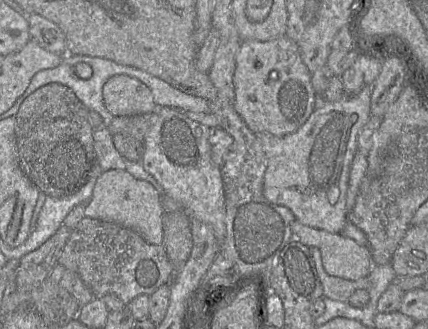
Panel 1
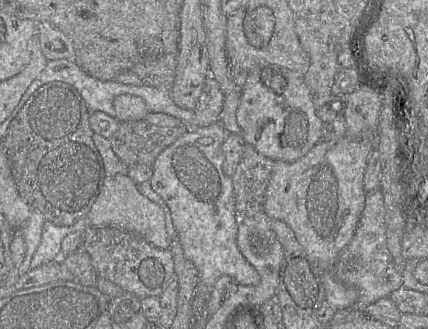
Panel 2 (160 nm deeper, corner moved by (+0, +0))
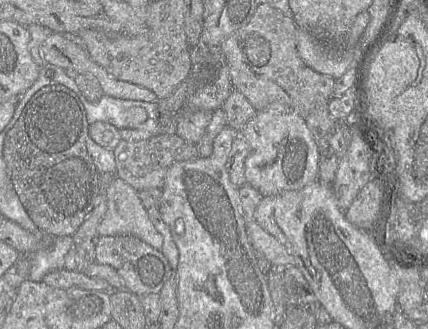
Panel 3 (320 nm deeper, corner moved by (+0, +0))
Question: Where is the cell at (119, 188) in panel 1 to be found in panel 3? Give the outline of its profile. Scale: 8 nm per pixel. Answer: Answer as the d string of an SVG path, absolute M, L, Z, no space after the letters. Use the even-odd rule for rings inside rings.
M115 177L106 196L107 211L98 227L100 236L131 235L161 250L163 238L153 226L134 188Z

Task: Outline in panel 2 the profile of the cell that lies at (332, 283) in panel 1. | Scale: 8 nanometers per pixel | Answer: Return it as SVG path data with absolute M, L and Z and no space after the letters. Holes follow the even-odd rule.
M379 183L379 189L378 190L374 190L371 192L366 193L365 195L365 204L364 204L364 209L361 213L359 222L358 222L358 226L356 228L356 231L354 233L353 238L351 239L350 243L344 248L344 253L345 254L352 254L354 256L354 262L353 262L353 266L351 266L350 268L348 268L344 263L342 263L342 261L337 261L335 262L334 266L333 266L333 271L335 276L337 277L337 279L342 282L343 284L349 286L349 287L353 287L358 291L358 299L357 302L355 304L355 306L353 308L357 308L360 309L361 311L363 311L363 309L369 305L372 304L374 302L376 302L377 300L381 299L381 298L385 298L385 297L389 297L389 295L396 289L398 289L399 287L403 286L402 285L402 276L401 276L401 271L396 267L393 258L391 257L388 248L387 248L387 243L386 243L386 228L385 228L385 209L384 209L384 204L383 204L383 197L382 197L382 193L380 190L380 183Z

